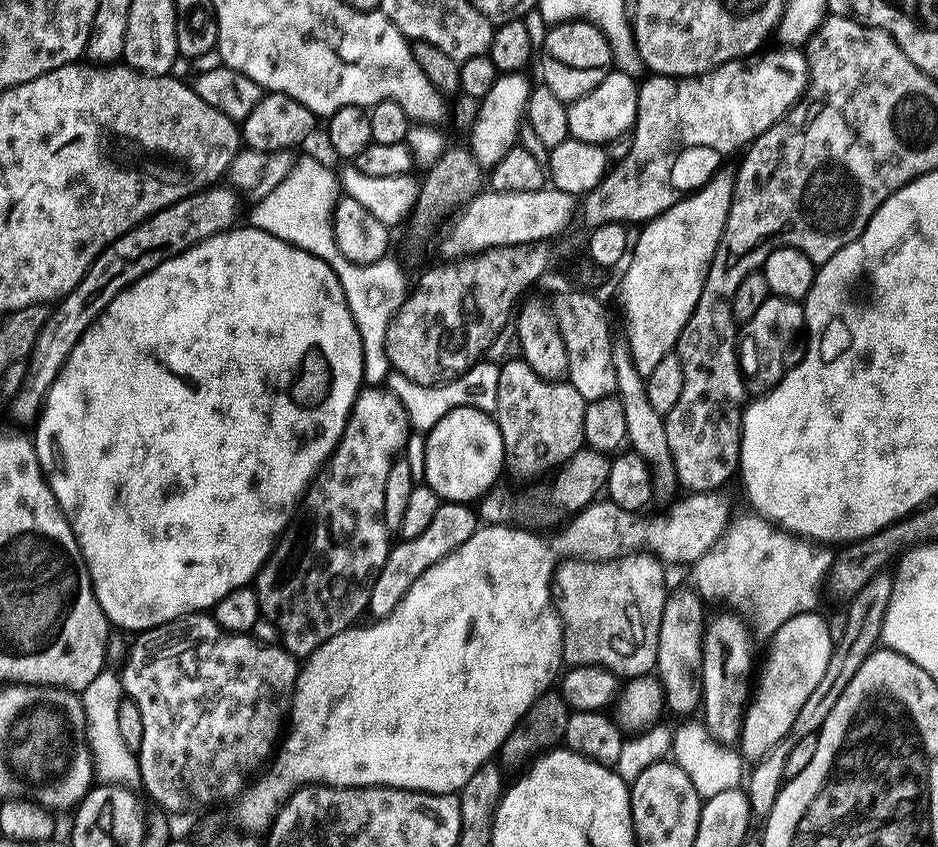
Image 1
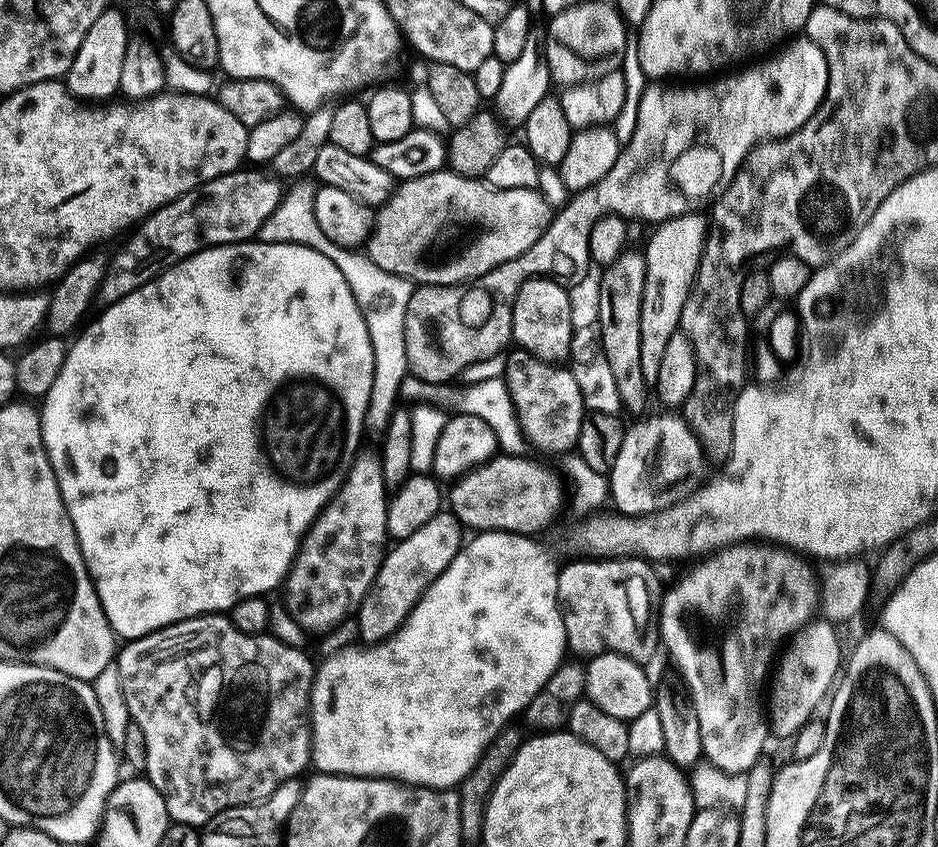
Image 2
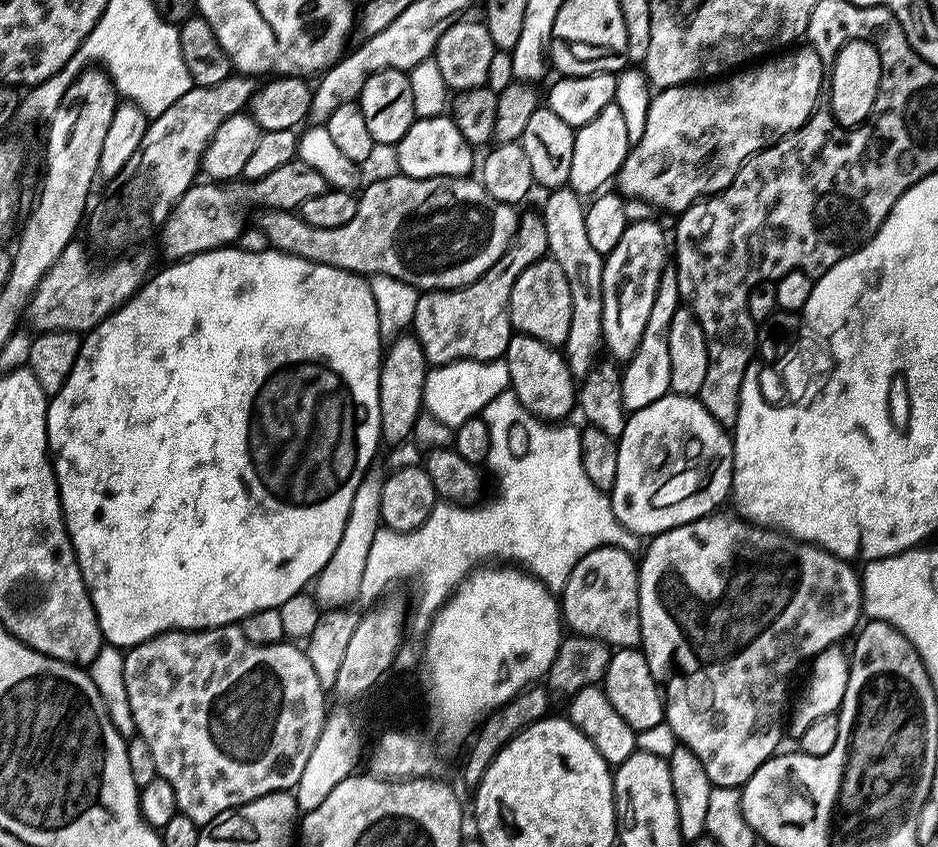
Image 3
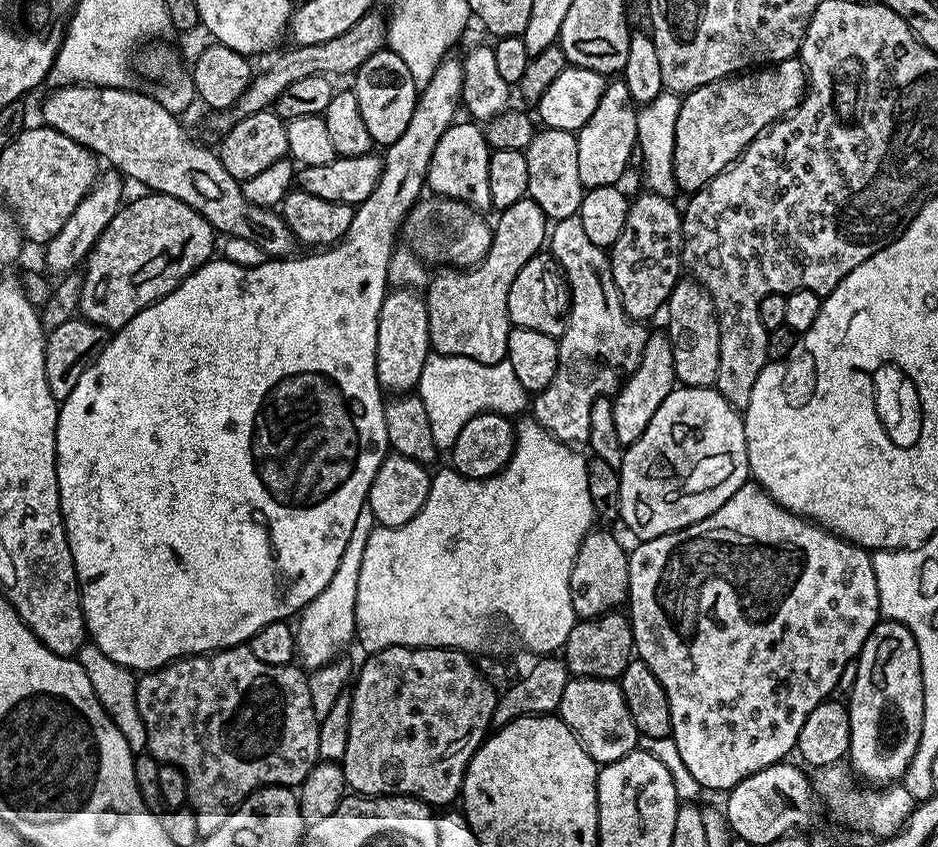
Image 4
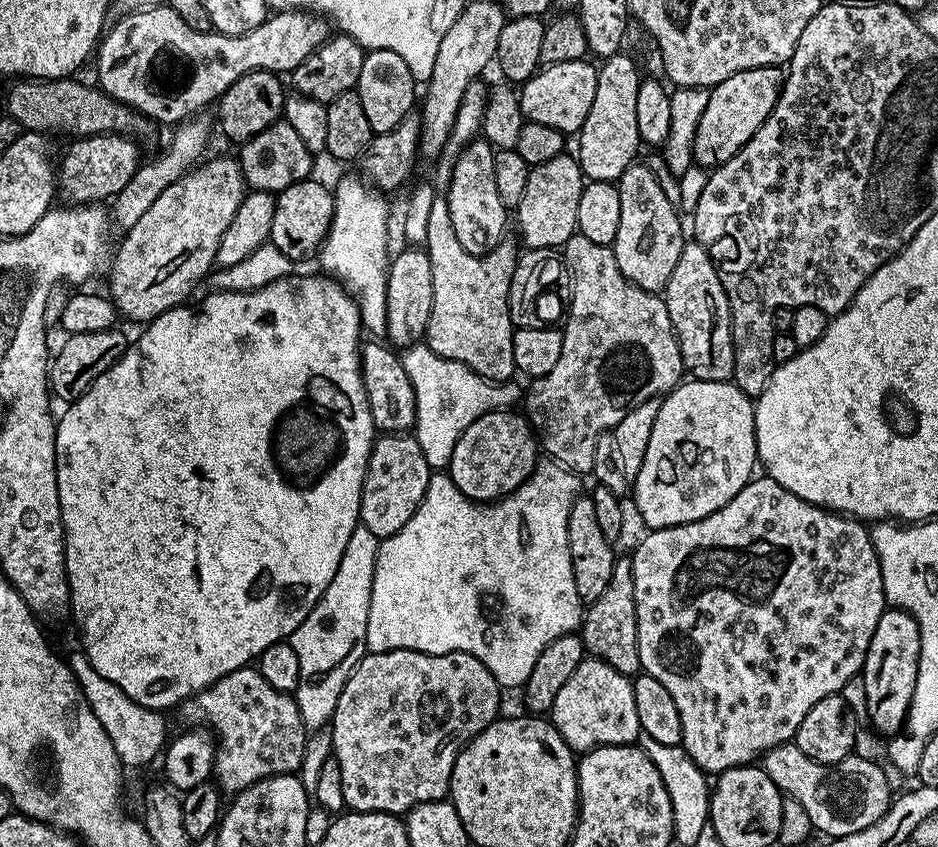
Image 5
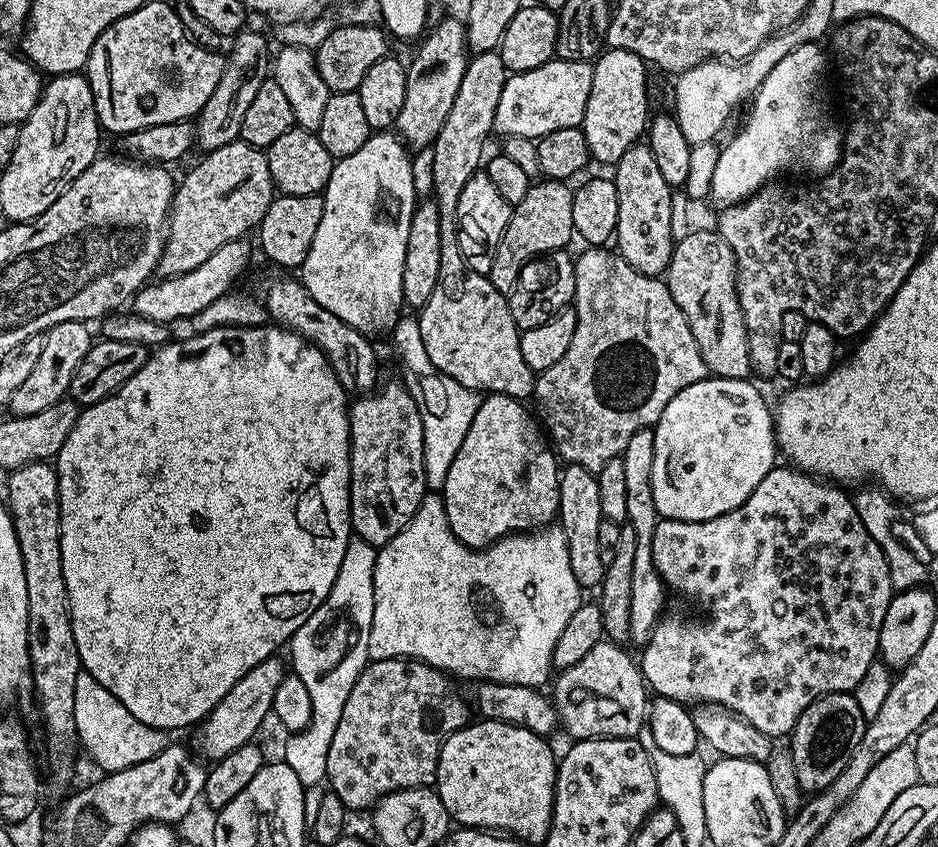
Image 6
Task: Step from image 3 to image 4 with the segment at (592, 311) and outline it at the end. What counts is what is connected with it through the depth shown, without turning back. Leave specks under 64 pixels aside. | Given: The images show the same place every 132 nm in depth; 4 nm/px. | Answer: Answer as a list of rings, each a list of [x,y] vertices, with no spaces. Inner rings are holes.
[[[574,215],[570,218],[562,218],[551,225],[550,254],[556,261],[558,261],[558,263],[560,263],[560,269],[564,272],[568,281],[568,290],[572,293],[572,306],[568,309],[568,325],[566,326],[566,330],[558,337],[560,353],[558,354],[558,370],[556,371],[556,376],[550,382],[550,386],[546,386],[546,390],[535,393],[534,399],[530,404],[530,416],[537,424],[542,425],[542,427],[546,429],[555,440],[561,440],[562,443],[569,446],[580,446],[580,443],[583,445],[588,439],[588,431],[590,430],[590,410],[592,405],[594,405],[594,402],[600,396],[611,397],[613,394],[619,392],[620,387],[622,387],[624,382],[630,378],[630,374],[634,374],[634,370],[642,358],[642,350],[646,346],[650,332],[649,329],[644,329],[647,327],[645,327],[643,323],[629,320],[628,315],[624,313],[624,307],[622,306],[620,295],[616,289],[616,283],[612,277],[612,265],[610,263],[609,253],[603,248],[594,246],[594,242],[590,242],[590,238],[586,235],[586,229],[582,226],[579,215]]]

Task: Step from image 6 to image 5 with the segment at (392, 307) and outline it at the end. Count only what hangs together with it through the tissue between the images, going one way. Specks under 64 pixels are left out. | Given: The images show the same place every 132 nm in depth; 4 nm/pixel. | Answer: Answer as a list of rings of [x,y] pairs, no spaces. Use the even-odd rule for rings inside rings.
[[[344,176],[333,187],[334,218],[326,239],[320,246],[321,271],[343,285],[360,310],[361,329],[375,343],[385,343],[386,286],[388,285],[388,216],[387,197],[368,185],[361,177]]]

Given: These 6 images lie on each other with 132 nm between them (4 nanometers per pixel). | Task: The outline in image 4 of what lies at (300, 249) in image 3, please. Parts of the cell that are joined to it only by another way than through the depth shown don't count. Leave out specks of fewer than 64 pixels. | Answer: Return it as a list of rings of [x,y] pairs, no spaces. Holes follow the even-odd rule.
[[[68,84],[55,87],[42,106],[43,123],[66,134],[83,148],[90,149],[101,161],[109,160],[112,163],[109,165],[129,181],[137,180],[138,183],[148,187],[145,189],[186,202],[186,206],[198,210],[198,214],[202,214],[202,218],[206,218],[206,222],[210,222],[210,226],[217,233],[225,237],[237,236],[254,242],[268,258],[291,257],[297,251],[295,248],[298,248],[298,241],[286,226],[284,217],[279,211],[263,208],[247,200],[240,189],[241,181],[235,180],[230,170],[222,166],[219,155],[213,149],[211,152],[210,149],[195,144],[188,137],[189,131],[178,119],[177,113],[166,110],[166,106],[162,106],[155,95],[148,93],[147,96],[144,92],[132,91],[131,87],[95,88],[93,84]],[[429,195],[416,201],[408,215],[404,217],[402,231],[407,247],[411,248],[429,266],[451,266],[467,270],[479,264],[490,250],[491,223],[483,220],[481,213],[471,204],[462,200],[451,200],[448,196]]]

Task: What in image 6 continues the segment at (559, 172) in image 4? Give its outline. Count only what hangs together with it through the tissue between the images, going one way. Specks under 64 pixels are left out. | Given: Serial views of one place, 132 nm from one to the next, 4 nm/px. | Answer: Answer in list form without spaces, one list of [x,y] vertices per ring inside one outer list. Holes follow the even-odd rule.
[[[547,178],[541,179],[539,182],[533,183],[532,188],[530,190],[526,190],[526,198],[522,198],[522,202],[518,202],[514,205],[512,209],[512,217],[510,218],[510,222],[506,226],[506,230],[502,234],[502,238],[500,239],[500,245],[494,249],[492,252],[492,274],[491,274],[491,282],[495,288],[505,294],[511,294],[514,290],[514,286],[518,282],[518,274],[522,270],[522,266],[526,262],[530,262],[535,256],[544,256],[548,252],[558,252],[564,249],[567,249],[569,246],[568,243],[571,240],[574,240],[574,206],[572,205],[572,193],[573,189],[569,187],[567,183],[563,180],[549,180]]]

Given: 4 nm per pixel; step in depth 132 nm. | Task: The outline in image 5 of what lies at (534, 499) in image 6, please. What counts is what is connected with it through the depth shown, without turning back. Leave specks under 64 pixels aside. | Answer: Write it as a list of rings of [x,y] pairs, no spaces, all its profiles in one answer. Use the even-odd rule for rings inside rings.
[[[497,410],[479,416],[470,427],[455,437],[451,450],[452,481],[462,494],[477,502],[491,502],[510,495],[515,488],[522,486],[538,463],[538,441],[532,425],[523,415],[515,416],[512,410]]]

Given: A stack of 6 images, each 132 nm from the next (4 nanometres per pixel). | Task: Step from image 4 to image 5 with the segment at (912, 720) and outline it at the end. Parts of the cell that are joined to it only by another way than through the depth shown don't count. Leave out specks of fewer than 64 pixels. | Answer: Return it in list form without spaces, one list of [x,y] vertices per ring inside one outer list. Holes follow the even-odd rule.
[[[886,610],[882,618],[878,618],[878,626],[874,630],[874,638],[870,638],[862,669],[862,687],[868,703],[866,719],[878,731],[896,734],[905,727],[919,672],[920,627],[910,612]]]

